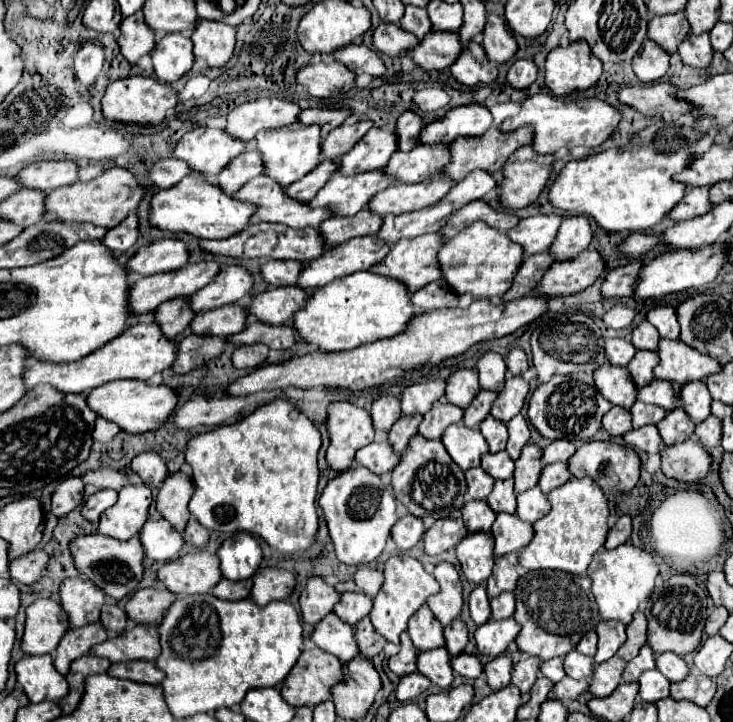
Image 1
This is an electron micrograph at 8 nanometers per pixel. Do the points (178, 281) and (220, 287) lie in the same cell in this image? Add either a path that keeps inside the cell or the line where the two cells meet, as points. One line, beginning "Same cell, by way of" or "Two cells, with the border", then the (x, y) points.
Two cells, with the border (188, 297), (212, 281), (214, 275), (217, 275), (218, 271), (222, 268), (222, 265)

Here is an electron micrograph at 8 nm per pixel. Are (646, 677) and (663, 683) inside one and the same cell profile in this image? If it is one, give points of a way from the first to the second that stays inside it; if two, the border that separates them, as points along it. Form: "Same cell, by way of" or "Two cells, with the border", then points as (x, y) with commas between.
Same cell, by way of (662, 682)

